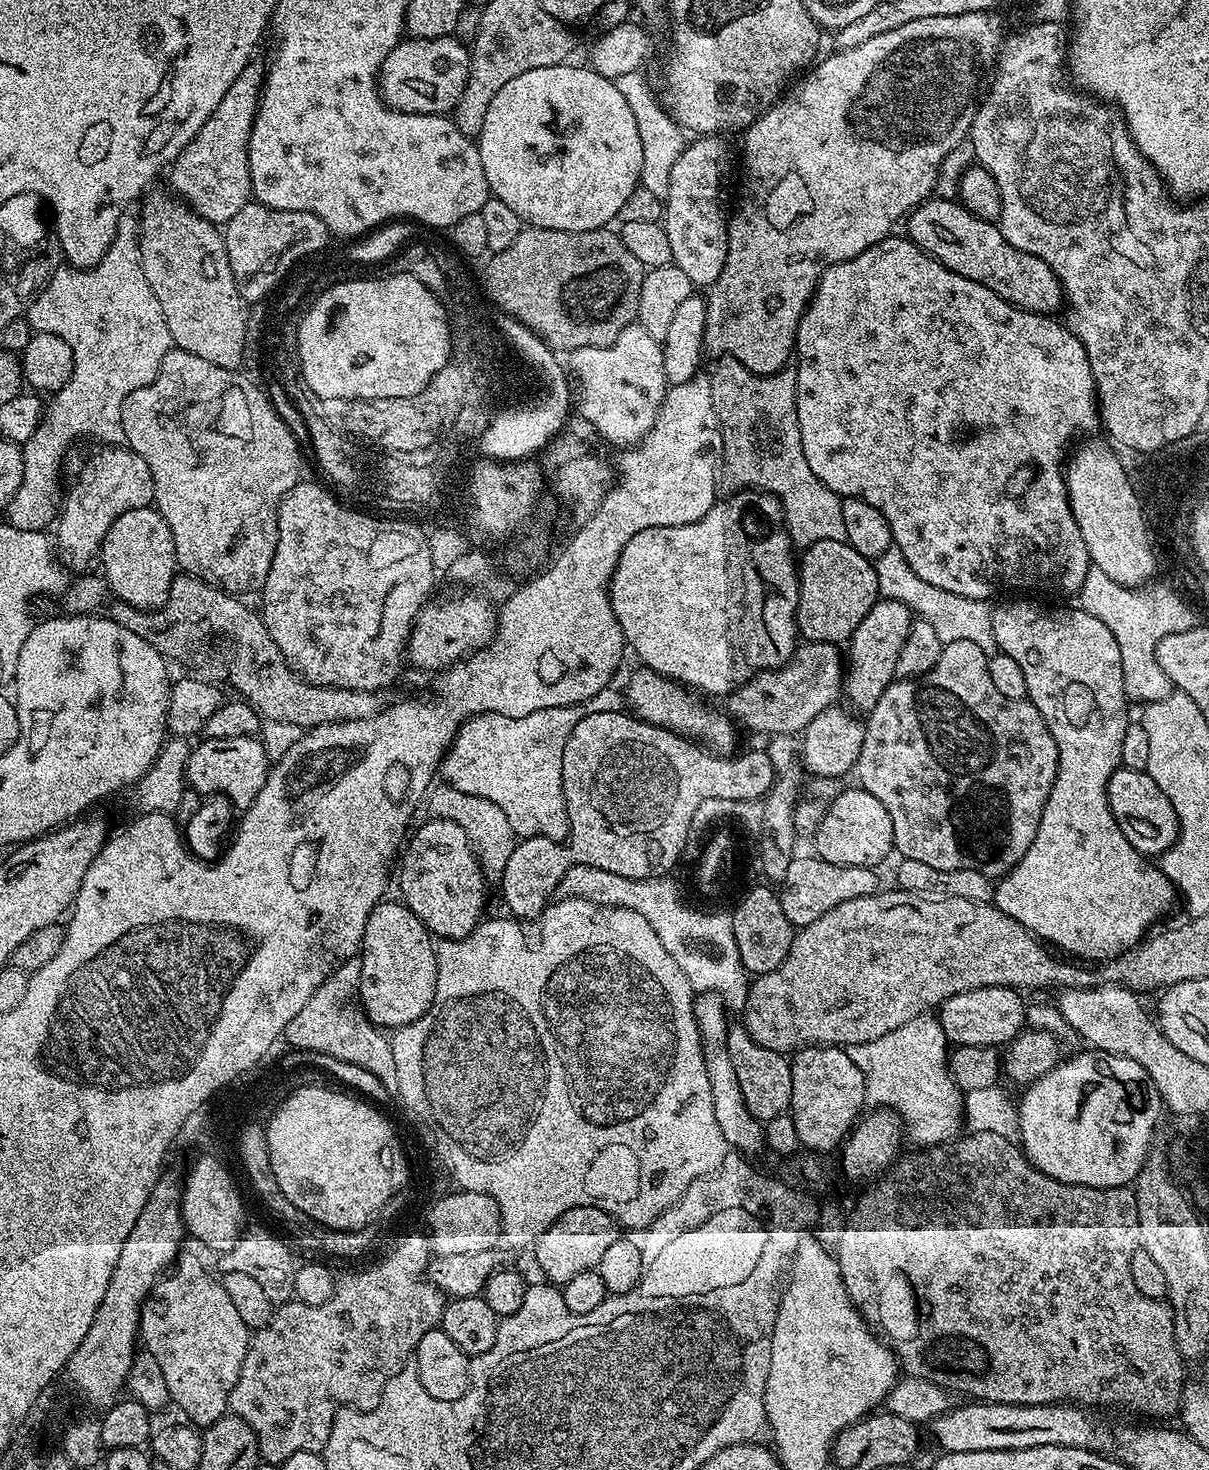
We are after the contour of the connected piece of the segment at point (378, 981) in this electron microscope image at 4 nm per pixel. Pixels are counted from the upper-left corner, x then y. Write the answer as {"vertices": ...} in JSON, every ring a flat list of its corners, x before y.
{"vertices":[[388,898,374,906,366,922,358,963,361,966,358,1000,364,1003,363,1015,372,1024,395,1030,420,1020,430,1010,436,989,434,940,428,927,402,902,395,904]]}

